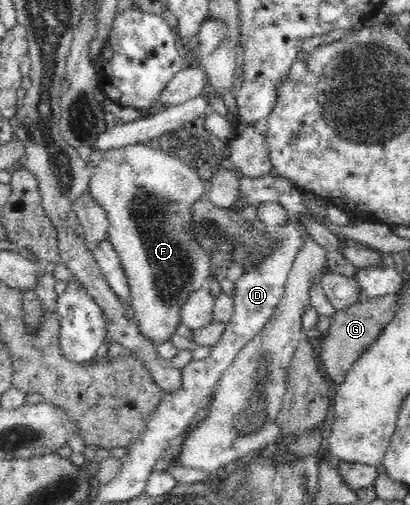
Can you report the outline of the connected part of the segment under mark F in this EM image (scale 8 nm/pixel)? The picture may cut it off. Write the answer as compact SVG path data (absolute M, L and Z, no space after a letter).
M146 142L111 148L103 153L100 163L92 169L88 192L108 215L108 239L118 252L128 277L132 317L138 323L142 335L155 348L158 343L170 341L170 336L176 334L176 328L181 324L180 307L188 300L191 292L207 286L208 280L212 278L213 254L193 239L191 230L191 208L206 195L207 182L179 158L162 152L155 145L149 146Z

